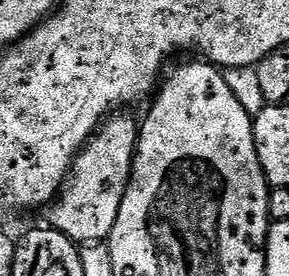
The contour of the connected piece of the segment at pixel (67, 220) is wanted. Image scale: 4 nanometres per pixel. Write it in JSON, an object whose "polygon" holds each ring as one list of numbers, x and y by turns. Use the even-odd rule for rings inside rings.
{"polygon":[[117,113,101,124,96,135,85,144,77,154,72,172,55,202,48,208,48,226,54,231,63,233,78,245,105,243,111,229,115,229,115,221,119,217,119,205,123,205,123,197,127,193,129,178,133,172,133,158,137,152,138,120,133,120,129,113]]}

